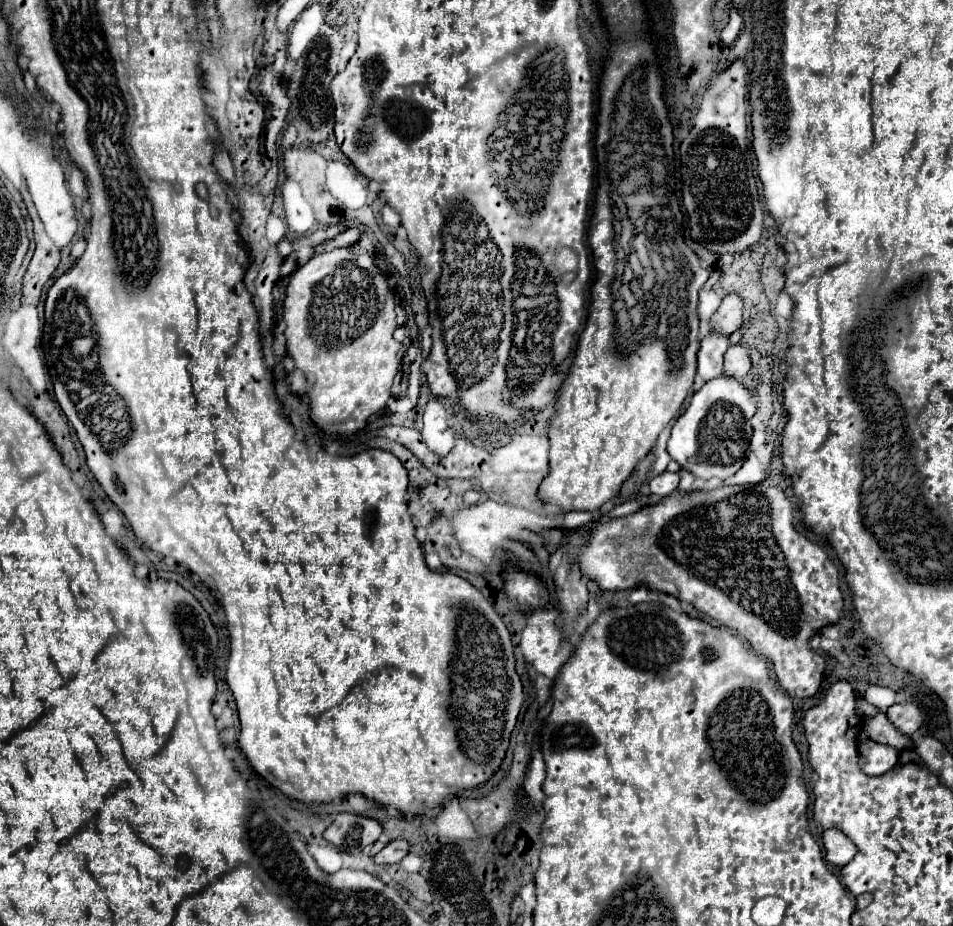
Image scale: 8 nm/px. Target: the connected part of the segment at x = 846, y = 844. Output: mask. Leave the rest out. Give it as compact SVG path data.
M827 829L823 833L823 845L825 845L827 861L833 863L835 867L847 865L857 853L855 843L843 831L837 831L837 829Z

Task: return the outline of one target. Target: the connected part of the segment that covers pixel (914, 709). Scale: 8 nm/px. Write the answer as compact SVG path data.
M903 703L903 705L891 705L887 709L887 717L889 721L899 727L899 731L903 731L905 735L913 735L921 723L923 723L923 715L919 711L917 705L913 703Z

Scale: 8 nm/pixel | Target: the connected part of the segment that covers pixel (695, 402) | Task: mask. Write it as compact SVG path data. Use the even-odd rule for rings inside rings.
M727 375L711 379L693 393L685 413L675 421L667 441L667 451L683 469L691 471L699 479L727 479L735 475L747 459L753 435L749 419L753 415L755 403L741 381Z

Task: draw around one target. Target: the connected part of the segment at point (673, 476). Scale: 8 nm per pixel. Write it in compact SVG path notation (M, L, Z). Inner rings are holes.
M665 471L665 473L657 475L655 479L651 479L649 485L651 485L651 493L653 495L659 495L659 497L671 495L677 489L677 485L679 485L679 473Z

